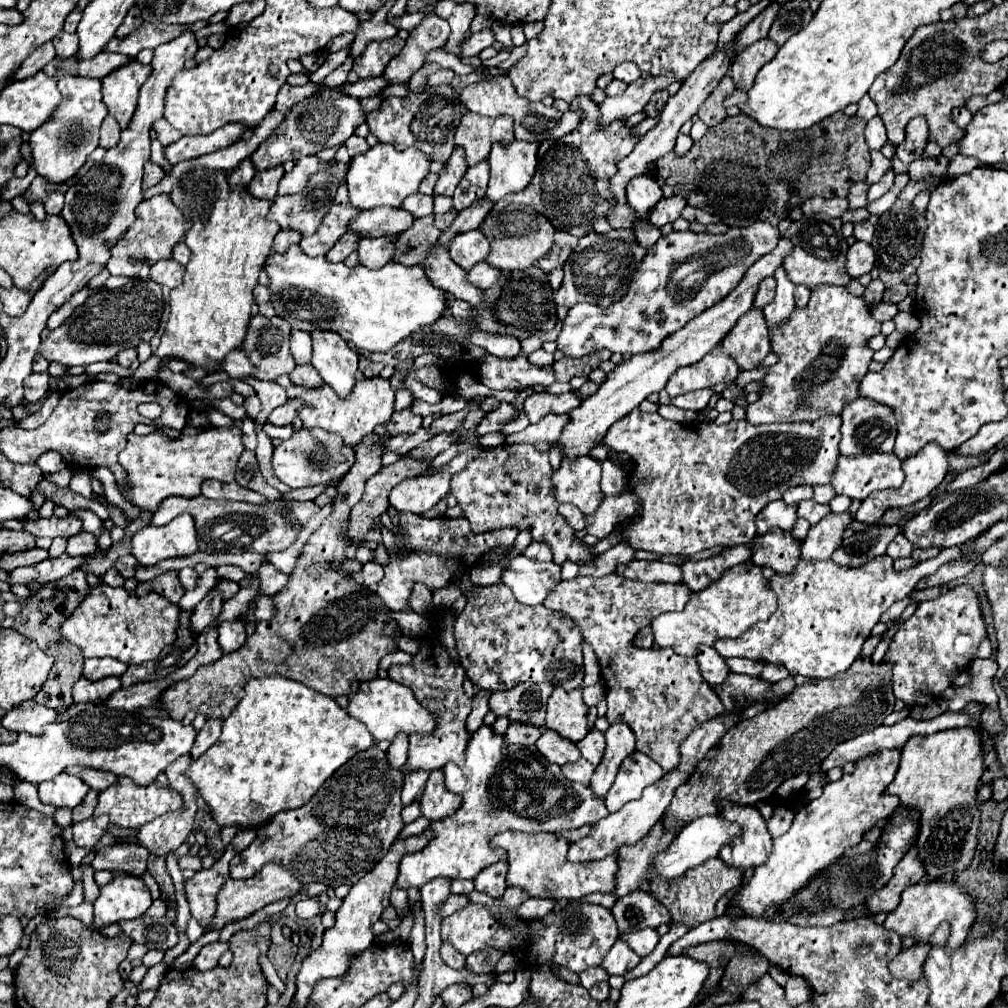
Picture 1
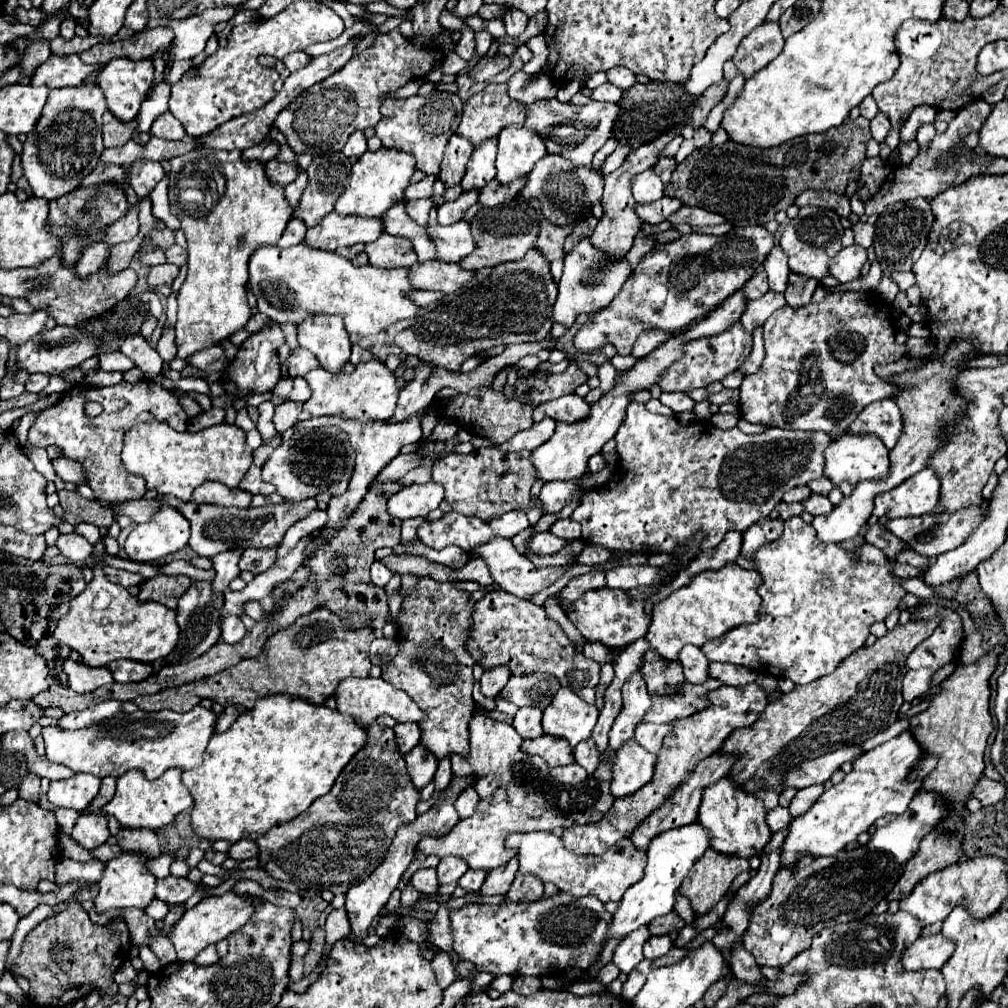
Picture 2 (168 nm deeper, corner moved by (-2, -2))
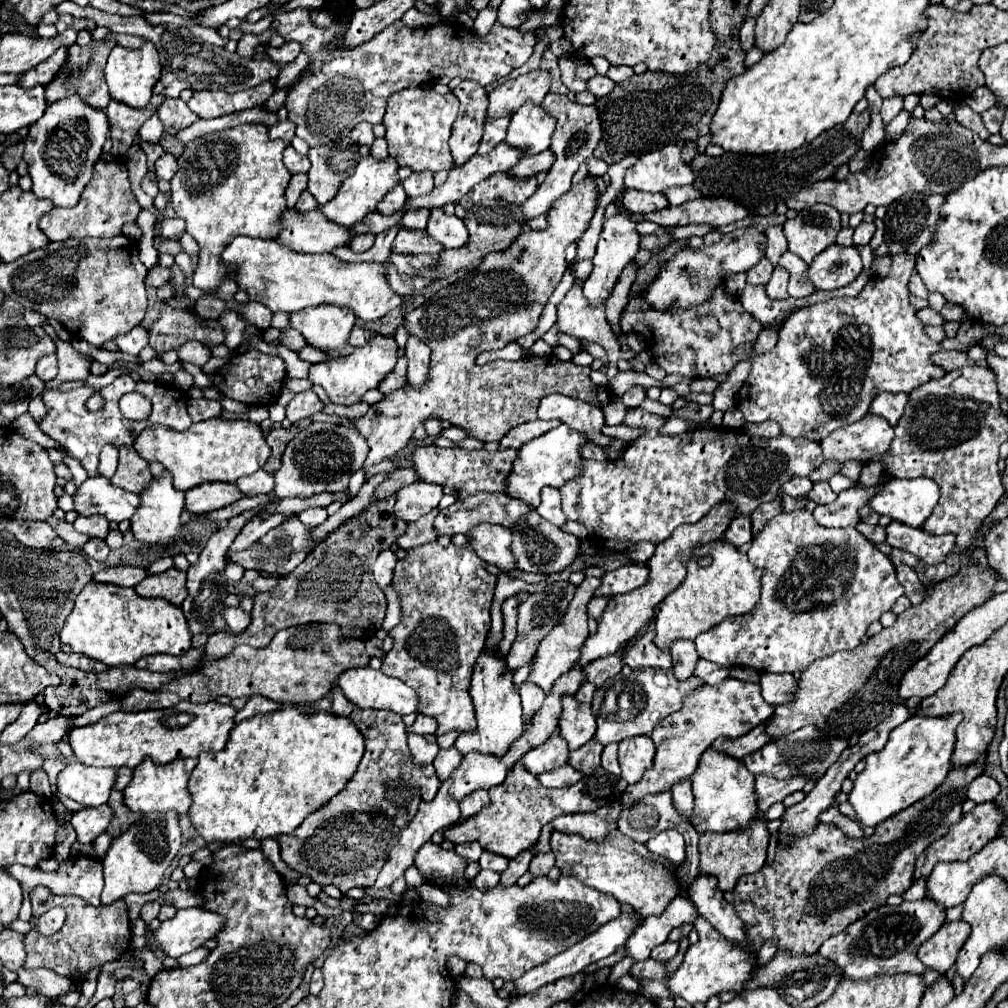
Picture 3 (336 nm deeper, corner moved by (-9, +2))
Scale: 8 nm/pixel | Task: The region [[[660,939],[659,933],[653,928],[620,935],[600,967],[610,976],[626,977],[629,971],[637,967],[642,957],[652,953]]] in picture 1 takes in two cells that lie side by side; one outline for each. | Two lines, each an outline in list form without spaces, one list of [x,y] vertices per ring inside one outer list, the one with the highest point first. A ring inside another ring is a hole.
[[[646,928],[620,935],[620,939],[626,941],[629,947],[631,947],[639,957],[644,958],[646,955],[652,953],[661,937],[655,929]]]
[[[618,938],[611,947],[609,953],[604,957],[603,967],[610,976],[627,976],[629,971],[637,967],[642,957],[639,957],[626,941]]]

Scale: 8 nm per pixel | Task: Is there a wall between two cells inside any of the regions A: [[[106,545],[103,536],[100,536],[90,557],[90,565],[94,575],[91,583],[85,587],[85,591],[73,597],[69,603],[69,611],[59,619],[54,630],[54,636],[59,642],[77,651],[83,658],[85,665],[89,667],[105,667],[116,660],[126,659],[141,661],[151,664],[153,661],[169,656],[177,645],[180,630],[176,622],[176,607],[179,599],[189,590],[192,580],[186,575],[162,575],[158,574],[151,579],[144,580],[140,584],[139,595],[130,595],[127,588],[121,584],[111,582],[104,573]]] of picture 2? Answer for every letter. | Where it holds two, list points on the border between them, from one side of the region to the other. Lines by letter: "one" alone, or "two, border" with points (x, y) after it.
A: two, border (137, 598), (141, 600), (156, 600), (175, 610)

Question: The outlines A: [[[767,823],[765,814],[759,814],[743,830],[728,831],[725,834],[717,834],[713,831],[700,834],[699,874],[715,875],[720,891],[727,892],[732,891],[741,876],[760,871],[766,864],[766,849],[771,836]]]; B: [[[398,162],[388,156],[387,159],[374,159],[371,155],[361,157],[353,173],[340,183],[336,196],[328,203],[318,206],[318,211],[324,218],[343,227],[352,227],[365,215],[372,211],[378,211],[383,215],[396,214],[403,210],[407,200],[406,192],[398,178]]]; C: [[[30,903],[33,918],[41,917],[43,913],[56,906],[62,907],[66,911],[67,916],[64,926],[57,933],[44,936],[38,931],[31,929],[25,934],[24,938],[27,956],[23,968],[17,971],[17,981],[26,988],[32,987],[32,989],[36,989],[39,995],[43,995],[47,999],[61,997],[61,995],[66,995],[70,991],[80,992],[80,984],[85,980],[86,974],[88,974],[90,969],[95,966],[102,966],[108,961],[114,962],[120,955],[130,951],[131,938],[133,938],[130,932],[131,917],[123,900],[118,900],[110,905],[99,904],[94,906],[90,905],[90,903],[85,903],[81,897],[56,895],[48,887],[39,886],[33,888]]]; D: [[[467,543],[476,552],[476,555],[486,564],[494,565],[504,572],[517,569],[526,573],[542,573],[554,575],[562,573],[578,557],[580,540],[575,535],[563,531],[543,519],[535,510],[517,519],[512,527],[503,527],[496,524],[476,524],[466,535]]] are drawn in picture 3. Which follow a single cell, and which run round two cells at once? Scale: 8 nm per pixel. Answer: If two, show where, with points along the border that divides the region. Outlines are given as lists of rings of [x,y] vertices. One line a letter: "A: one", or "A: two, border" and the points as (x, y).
A: one
B: two, border (400, 183), (398, 182), (377, 203), (377, 210)
C: two, border (23, 968), (50, 968), (63, 976), (71, 978), (79, 985)
D: two, border (509, 528), (511, 539), (508, 550), (514, 559), (516, 568)

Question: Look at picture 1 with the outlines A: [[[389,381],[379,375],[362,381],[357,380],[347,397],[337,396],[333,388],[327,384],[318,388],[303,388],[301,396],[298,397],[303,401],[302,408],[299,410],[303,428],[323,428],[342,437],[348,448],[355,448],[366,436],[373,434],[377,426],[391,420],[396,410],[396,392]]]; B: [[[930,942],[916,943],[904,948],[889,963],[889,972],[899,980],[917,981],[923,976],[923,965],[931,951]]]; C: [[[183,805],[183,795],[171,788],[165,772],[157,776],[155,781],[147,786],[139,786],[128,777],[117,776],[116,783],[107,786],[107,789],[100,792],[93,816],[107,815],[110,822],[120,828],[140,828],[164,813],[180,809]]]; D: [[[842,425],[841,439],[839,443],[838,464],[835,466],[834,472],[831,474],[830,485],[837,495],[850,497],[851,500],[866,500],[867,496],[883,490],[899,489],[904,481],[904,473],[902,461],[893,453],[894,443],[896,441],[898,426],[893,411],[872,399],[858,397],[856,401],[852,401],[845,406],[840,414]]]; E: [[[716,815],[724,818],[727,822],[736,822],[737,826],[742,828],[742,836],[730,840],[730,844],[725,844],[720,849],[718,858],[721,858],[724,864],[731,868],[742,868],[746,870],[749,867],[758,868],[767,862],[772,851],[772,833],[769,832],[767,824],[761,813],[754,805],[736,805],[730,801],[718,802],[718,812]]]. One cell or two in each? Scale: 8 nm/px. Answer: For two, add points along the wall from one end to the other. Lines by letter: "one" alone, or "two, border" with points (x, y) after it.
A: one
B: one
C: one
D: two, border (892, 453), (875, 451), (870, 453), (863, 452), (859, 455), (840, 454)
E: one

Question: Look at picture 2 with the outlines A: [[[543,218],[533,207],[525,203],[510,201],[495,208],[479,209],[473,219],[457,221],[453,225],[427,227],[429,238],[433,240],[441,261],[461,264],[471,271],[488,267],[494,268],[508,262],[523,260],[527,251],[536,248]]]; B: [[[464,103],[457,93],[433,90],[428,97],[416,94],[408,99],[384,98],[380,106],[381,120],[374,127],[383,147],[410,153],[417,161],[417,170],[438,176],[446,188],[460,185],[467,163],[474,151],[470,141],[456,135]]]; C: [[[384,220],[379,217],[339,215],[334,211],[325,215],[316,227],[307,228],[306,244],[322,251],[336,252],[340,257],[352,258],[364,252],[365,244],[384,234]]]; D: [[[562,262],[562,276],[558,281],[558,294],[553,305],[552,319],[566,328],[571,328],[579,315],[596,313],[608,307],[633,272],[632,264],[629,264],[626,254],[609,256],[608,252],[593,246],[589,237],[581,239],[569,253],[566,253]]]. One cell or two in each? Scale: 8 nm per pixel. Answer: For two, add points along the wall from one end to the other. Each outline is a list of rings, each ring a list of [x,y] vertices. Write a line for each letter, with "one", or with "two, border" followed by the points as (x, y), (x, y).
A: two, border (468, 222), (476, 246), (460, 263)
B: two, border (455, 134), (446, 143), (437, 171), (438, 175)
C: two, border (364, 244), (356, 242), (352, 245), (340, 246), (336, 251)
D: one

